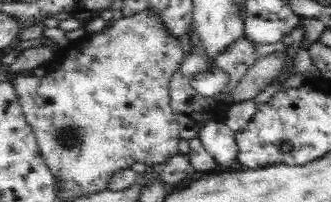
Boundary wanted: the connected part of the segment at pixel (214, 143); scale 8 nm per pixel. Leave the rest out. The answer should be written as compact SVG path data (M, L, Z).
M208 121L201 127L196 127L198 137L202 141L202 146L225 170L240 170L240 164L236 156L238 156L238 143L236 143L236 132L232 131L224 123Z

